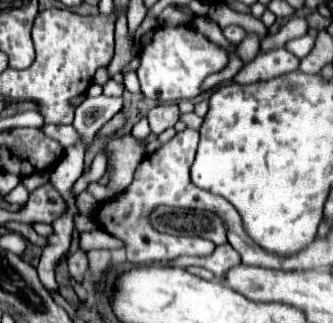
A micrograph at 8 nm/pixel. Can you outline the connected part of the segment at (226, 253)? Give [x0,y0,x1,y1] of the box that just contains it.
[172,244,240,284]

